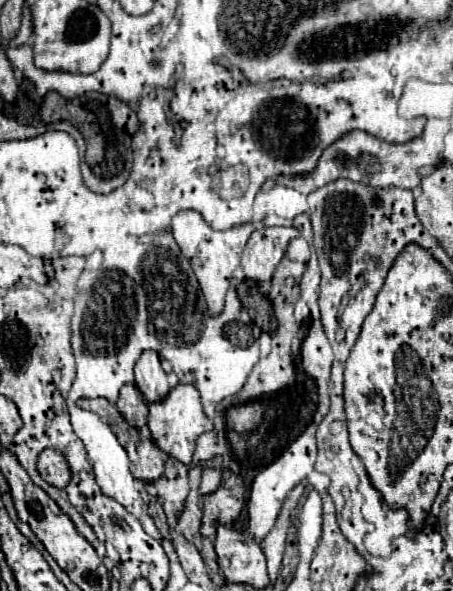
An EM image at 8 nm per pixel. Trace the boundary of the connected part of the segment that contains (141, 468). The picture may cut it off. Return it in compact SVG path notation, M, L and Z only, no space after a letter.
M101 397L80 399L77 405L84 410L96 413L109 424L120 445L127 452L130 459L129 468L135 479L153 483L161 477L163 465L165 465L161 449L151 439L141 437L139 430L126 422L115 405Z

